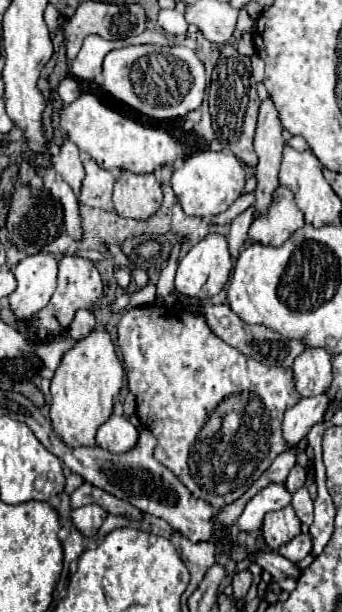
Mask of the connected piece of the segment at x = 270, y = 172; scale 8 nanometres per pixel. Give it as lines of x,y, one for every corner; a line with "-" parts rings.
268,97
260,105
258,127
256,127
256,137
254,137
254,151
258,155
258,165
256,165
258,185
256,185
256,203
254,203
256,215
268,211
272,203
272,193
280,185
278,171
280,171
280,161
282,161
282,149
284,149
282,125
278,121
274,103

